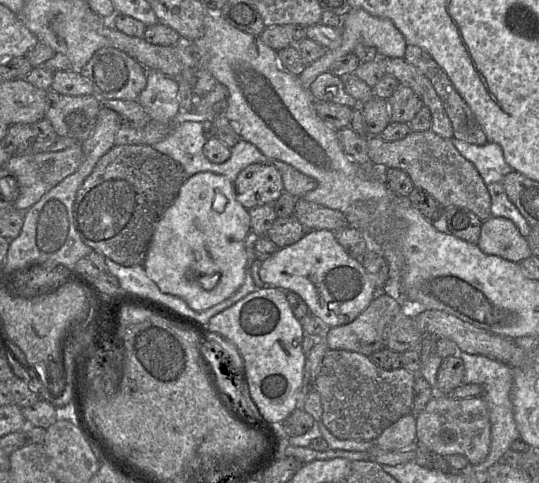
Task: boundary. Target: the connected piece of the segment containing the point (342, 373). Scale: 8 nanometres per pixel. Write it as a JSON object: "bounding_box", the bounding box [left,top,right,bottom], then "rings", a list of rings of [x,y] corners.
{"bounding_box":[315,350,416,442],"rings":[[[328,350],[315,382],[321,396],[323,424],[339,439],[375,442],[385,429],[411,414],[416,375],[402,367],[384,370],[357,352]]]}

